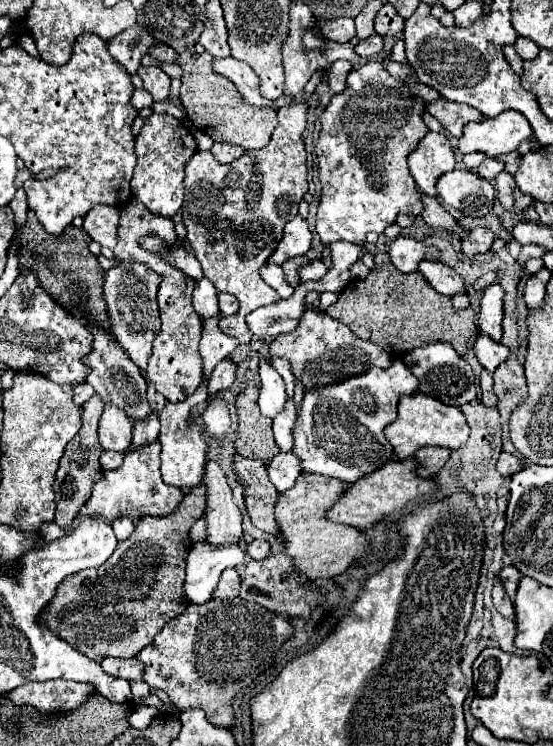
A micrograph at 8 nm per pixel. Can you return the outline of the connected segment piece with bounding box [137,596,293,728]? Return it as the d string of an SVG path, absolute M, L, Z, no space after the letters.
M243 598L189 604L187 610L169 620L155 640L137 654L143 662L143 680L151 688L169 694L179 710L193 706L205 710L213 726L229 728L233 724L231 698L237 690L251 684L273 662L281 644L293 634L285 616L279 616L255 602Z

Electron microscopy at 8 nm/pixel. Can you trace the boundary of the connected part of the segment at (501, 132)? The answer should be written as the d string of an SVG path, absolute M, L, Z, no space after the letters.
M515 110L501 112L493 118L483 118L481 122L465 124L463 136L459 138L459 152L483 152L487 158L497 158L501 154L517 150L517 146L531 136L531 126Z

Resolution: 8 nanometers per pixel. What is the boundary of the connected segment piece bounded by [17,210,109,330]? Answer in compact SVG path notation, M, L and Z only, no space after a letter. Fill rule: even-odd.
M29 210L27 224L29 230L25 230L25 246L19 248L19 272L31 270L37 274L39 284L61 304L61 306L71 306L71 302L83 300L87 306L87 314L99 322L105 330L109 330L109 318L107 318L107 308L105 300L101 296L103 292L103 270L97 262L97 258L89 252L87 242L91 240L89 234L85 234L83 228L73 228L67 226L61 238L53 238L51 234L45 234L41 222L37 222L37 216ZM33 218L33 222L29 222Z

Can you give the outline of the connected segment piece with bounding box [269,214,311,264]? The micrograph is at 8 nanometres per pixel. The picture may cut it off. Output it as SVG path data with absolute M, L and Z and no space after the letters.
M297 214L289 224L285 224L285 232L283 232L283 240L279 242L277 250L273 252L273 256L269 258L269 262L273 264L283 264L289 258L295 256L303 256L307 254L311 248L311 232L307 222Z

